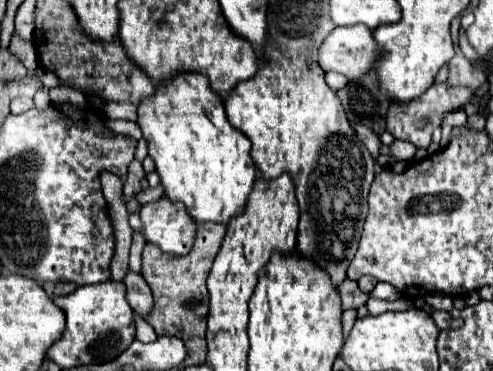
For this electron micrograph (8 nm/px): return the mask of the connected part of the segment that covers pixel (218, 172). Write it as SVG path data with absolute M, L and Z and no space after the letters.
M189 74L189 78L177 78L173 86L159 86L153 98L149 98L149 102L141 102L137 112L139 112L137 124L143 130L143 138L149 144L149 156L155 160L161 186L165 188L165 196L171 202L183 202L189 210L189 216L197 224L205 222L227 224L233 216L245 210L255 182L251 142L249 138L245 138L245 134L241 134L229 124L223 100L209 90L209 82L205 82L201 74Z

